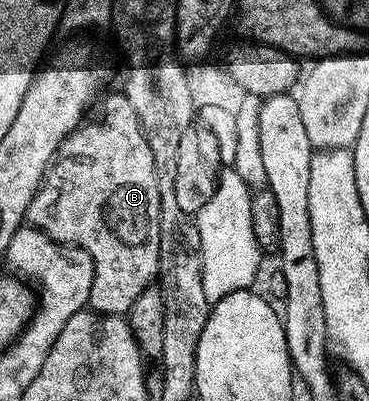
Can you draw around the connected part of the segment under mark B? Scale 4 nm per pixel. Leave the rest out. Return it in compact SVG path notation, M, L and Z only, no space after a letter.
M124 92L107 94L96 107L97 118L90 117L82 122L59 144L49 171L43 176L36 196L31 200L27 222L56 242L82 246L95 264L95 280L91 284L88 309L99 314L125 316L131 304L135 304L139 292L154 285L157 278L161 201L155 160L151 156L151 148L147 148L147 140L143 140L143 128L139 128L139 116L135 116L131 100L127 100Z

